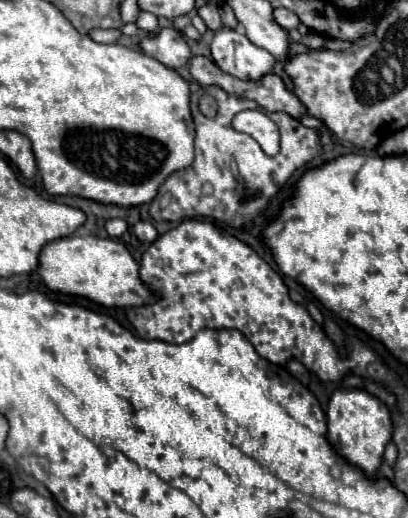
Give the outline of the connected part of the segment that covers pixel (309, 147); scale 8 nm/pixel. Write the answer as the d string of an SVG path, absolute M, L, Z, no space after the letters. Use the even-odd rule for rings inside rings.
M201 87L201 93L199 91L191 93L191 113L195 121L195 161L187 169L171 173L161 185L159 195L149 205L149 215L155 221L179 221L183 217L213 217L213 219L227 221L233 227L243 227L255 215L267 209L269 199L279 193L285 181L301 165L305 165L309 159L321 153L321 147L317 145L319 137L315 129L303 127L291 115L263 111L281 131L279 153L273 157L267 157L253 137L233 129L231 125L233 109L235 113L239 113L243 109L261 109L261 107L249 99L235 99L233 95L227 95L219 87ZM203 93L211 93L217 99L219 113L215 119L203 117L197 109L197 99ZM205 183L213 185L211 195L201 193L201 187Z

